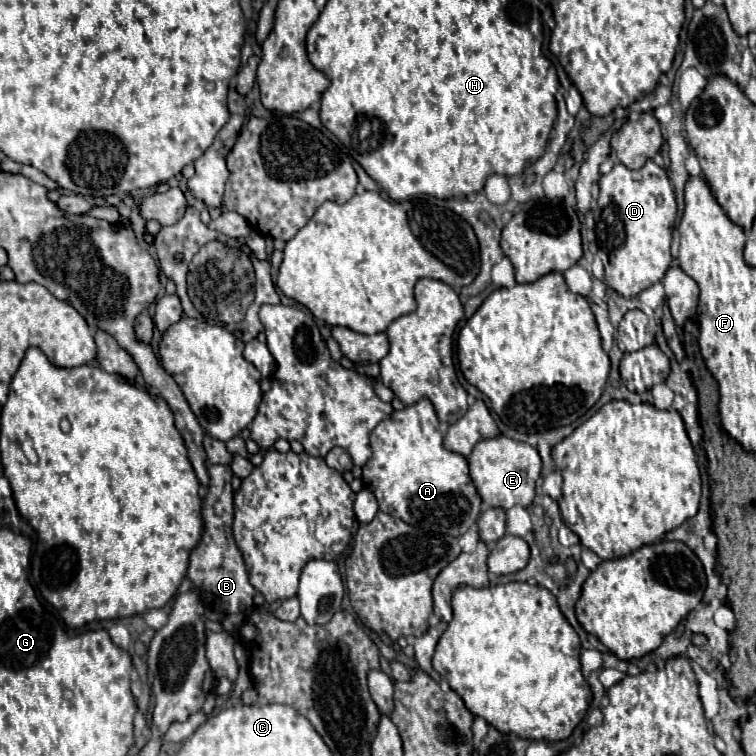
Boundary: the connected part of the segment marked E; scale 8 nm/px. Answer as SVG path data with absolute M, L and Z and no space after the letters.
M503 434L494 438L484 438L474 446L472 454L468 456L468 464L470 478L478 494L482 496L482 502L486 502L488 506L508 510L516 504L528 506L534 500L536 496L534 484L540 478L542 460L538 456L538 450L532 448L530 444L506 438Z

